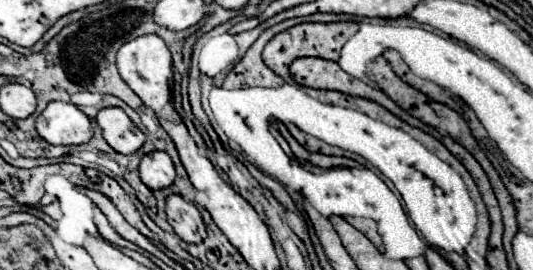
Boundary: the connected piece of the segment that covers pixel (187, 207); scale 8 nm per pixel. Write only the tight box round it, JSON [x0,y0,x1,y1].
[165,195,207,243]

